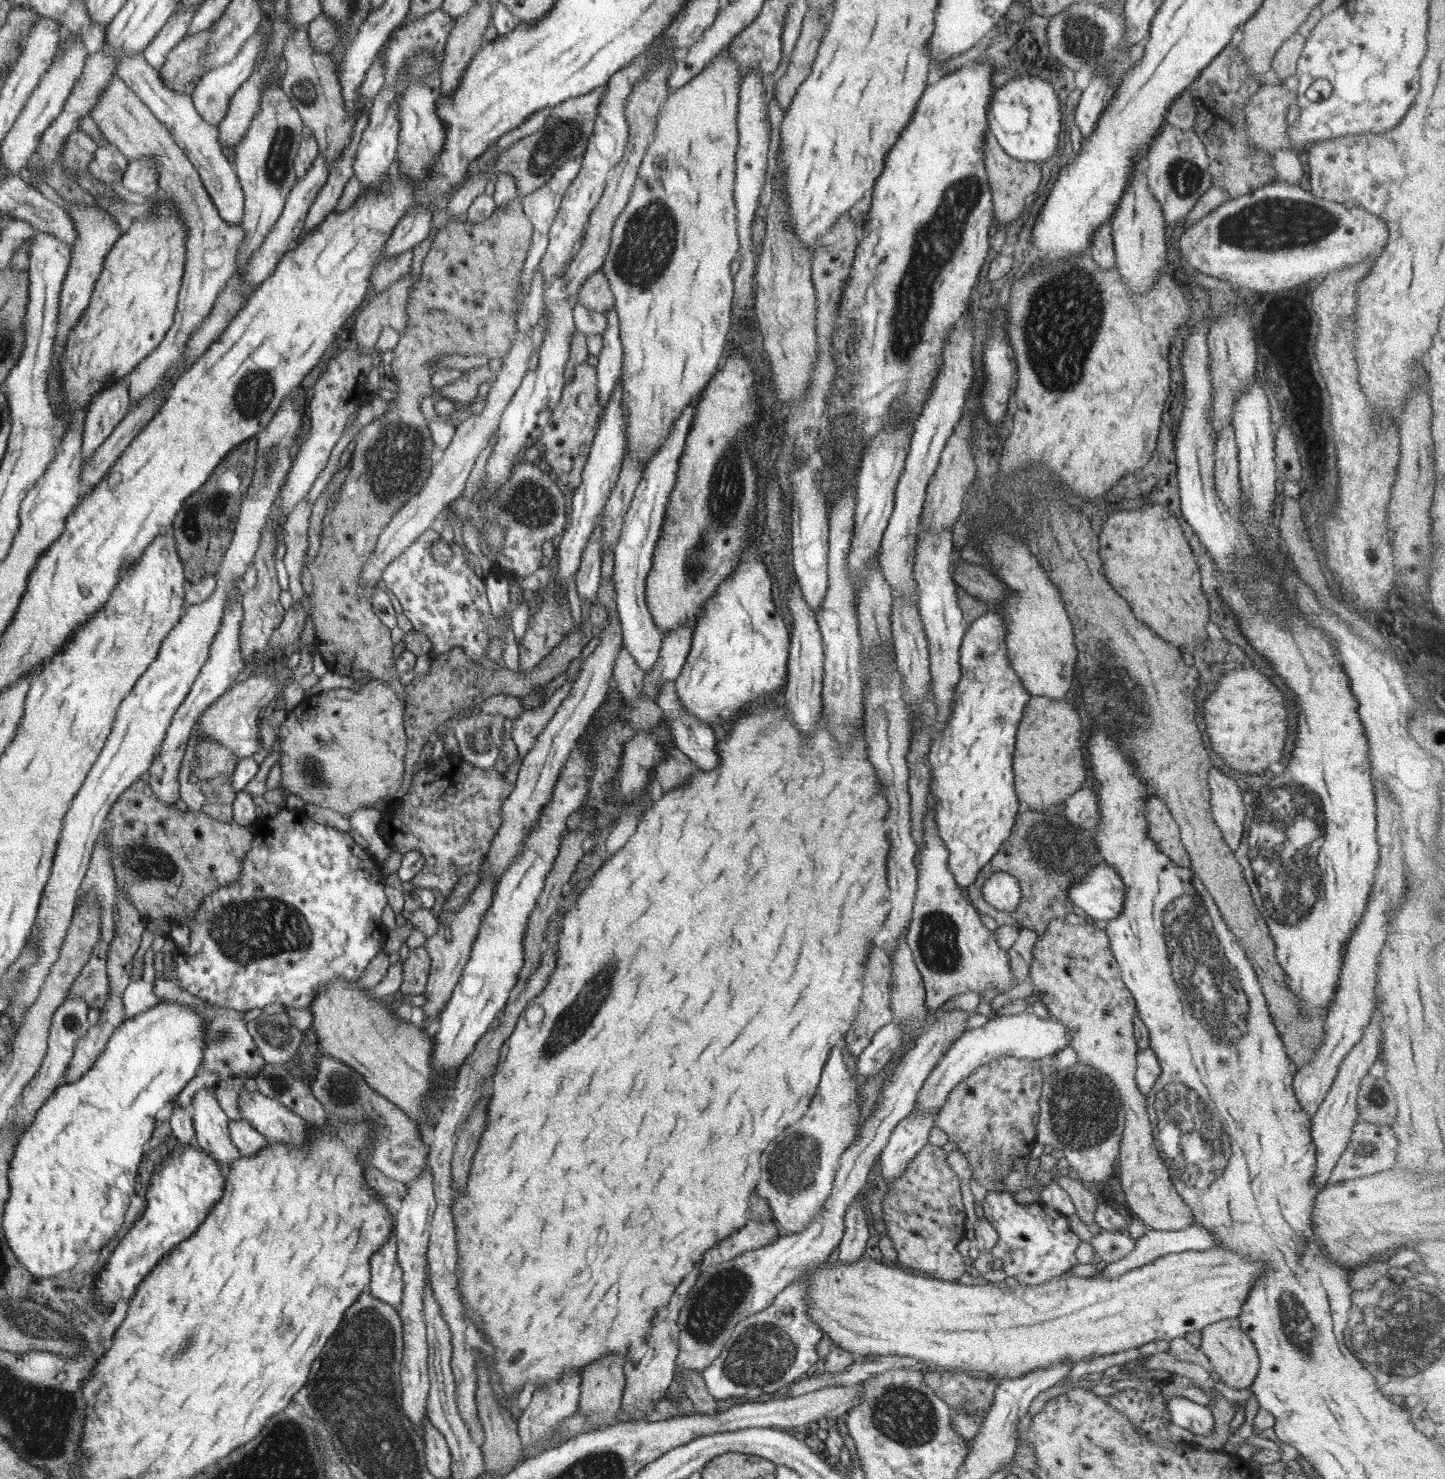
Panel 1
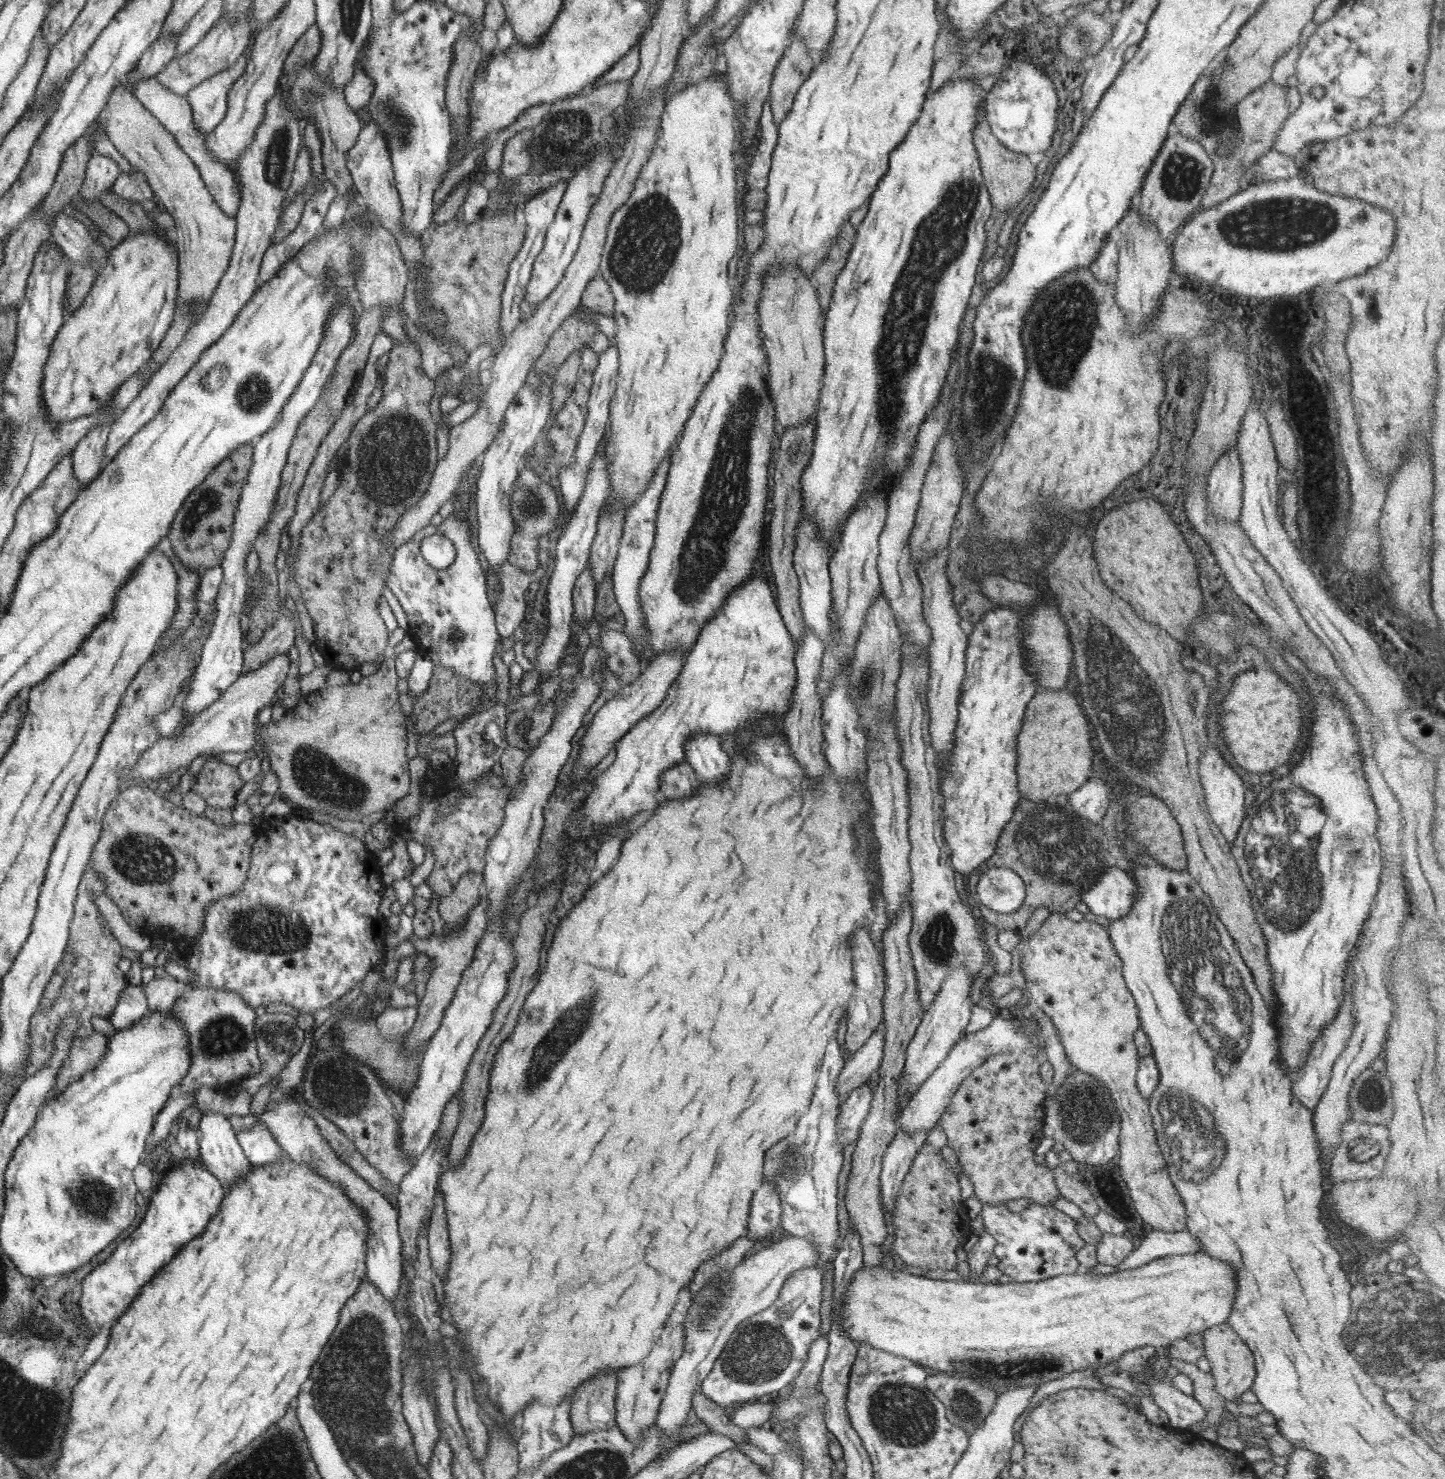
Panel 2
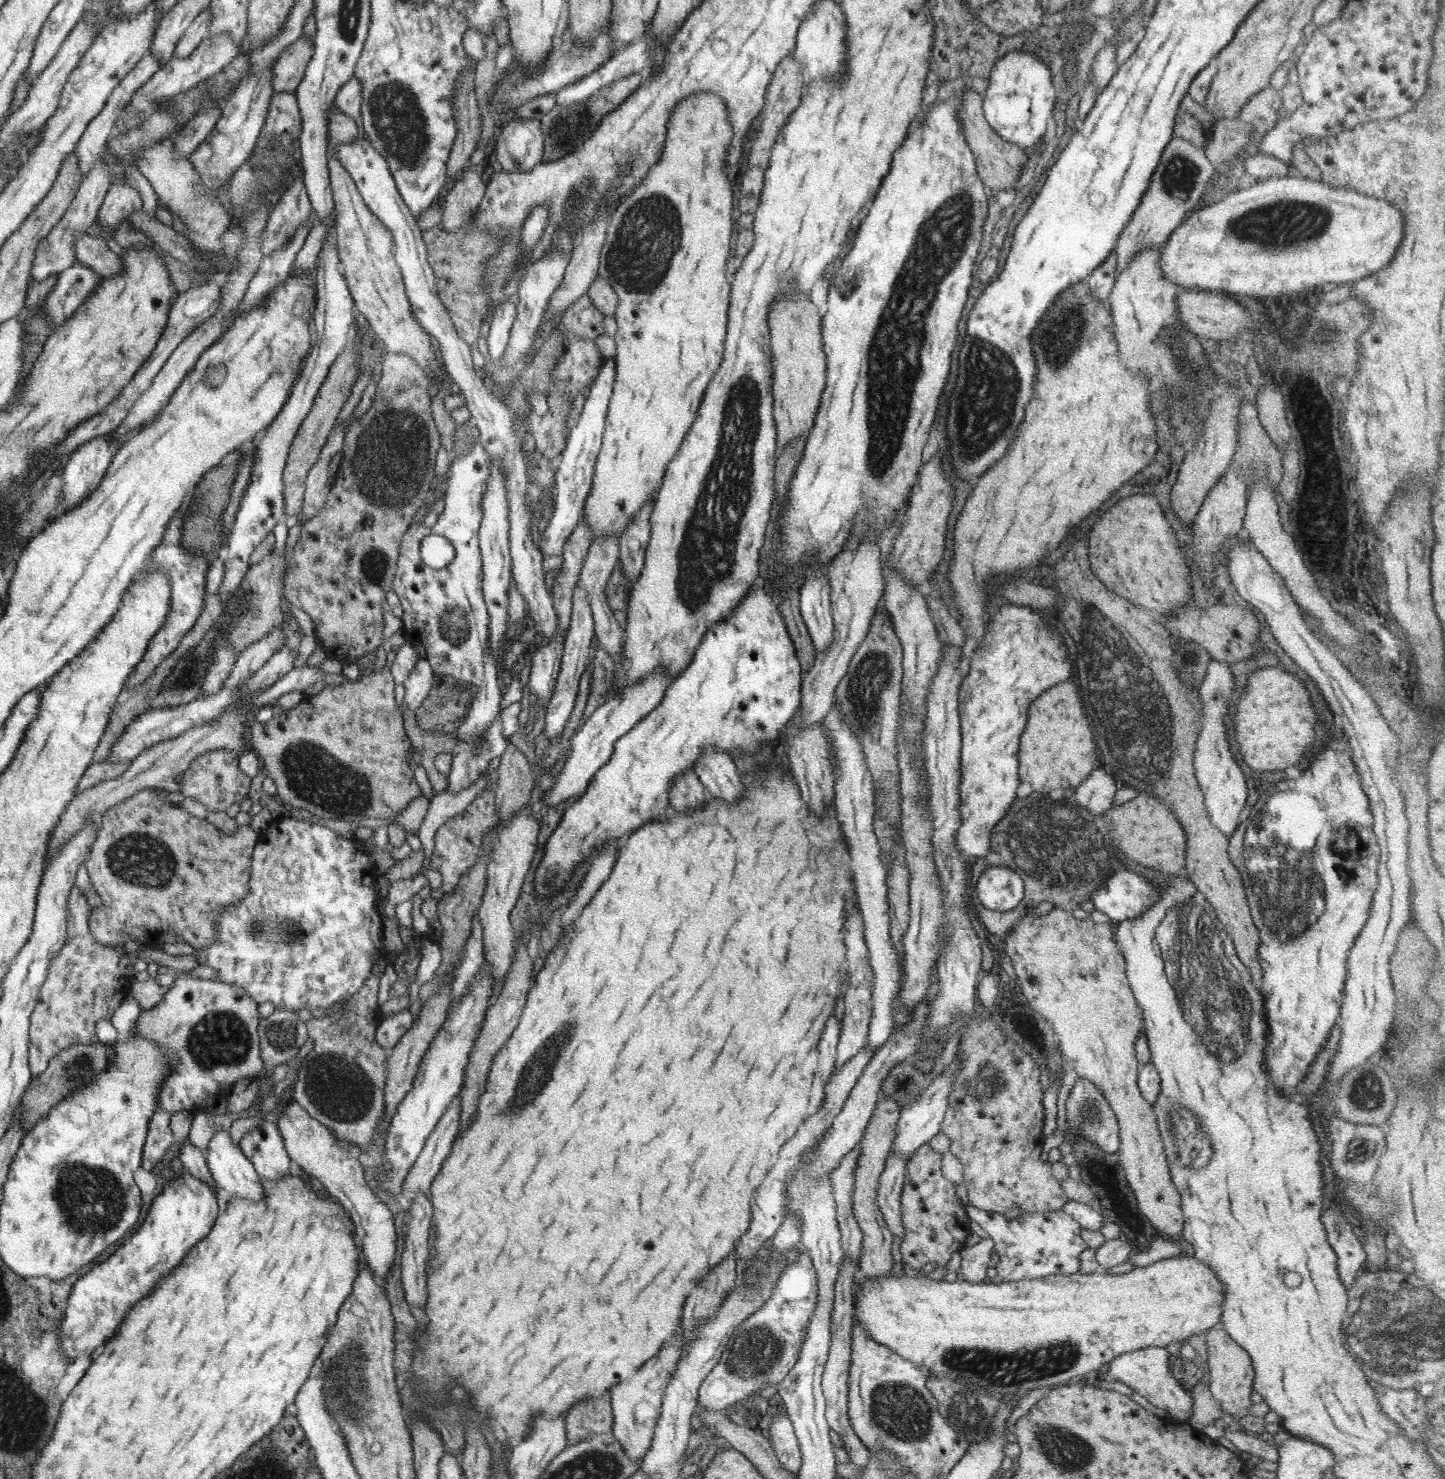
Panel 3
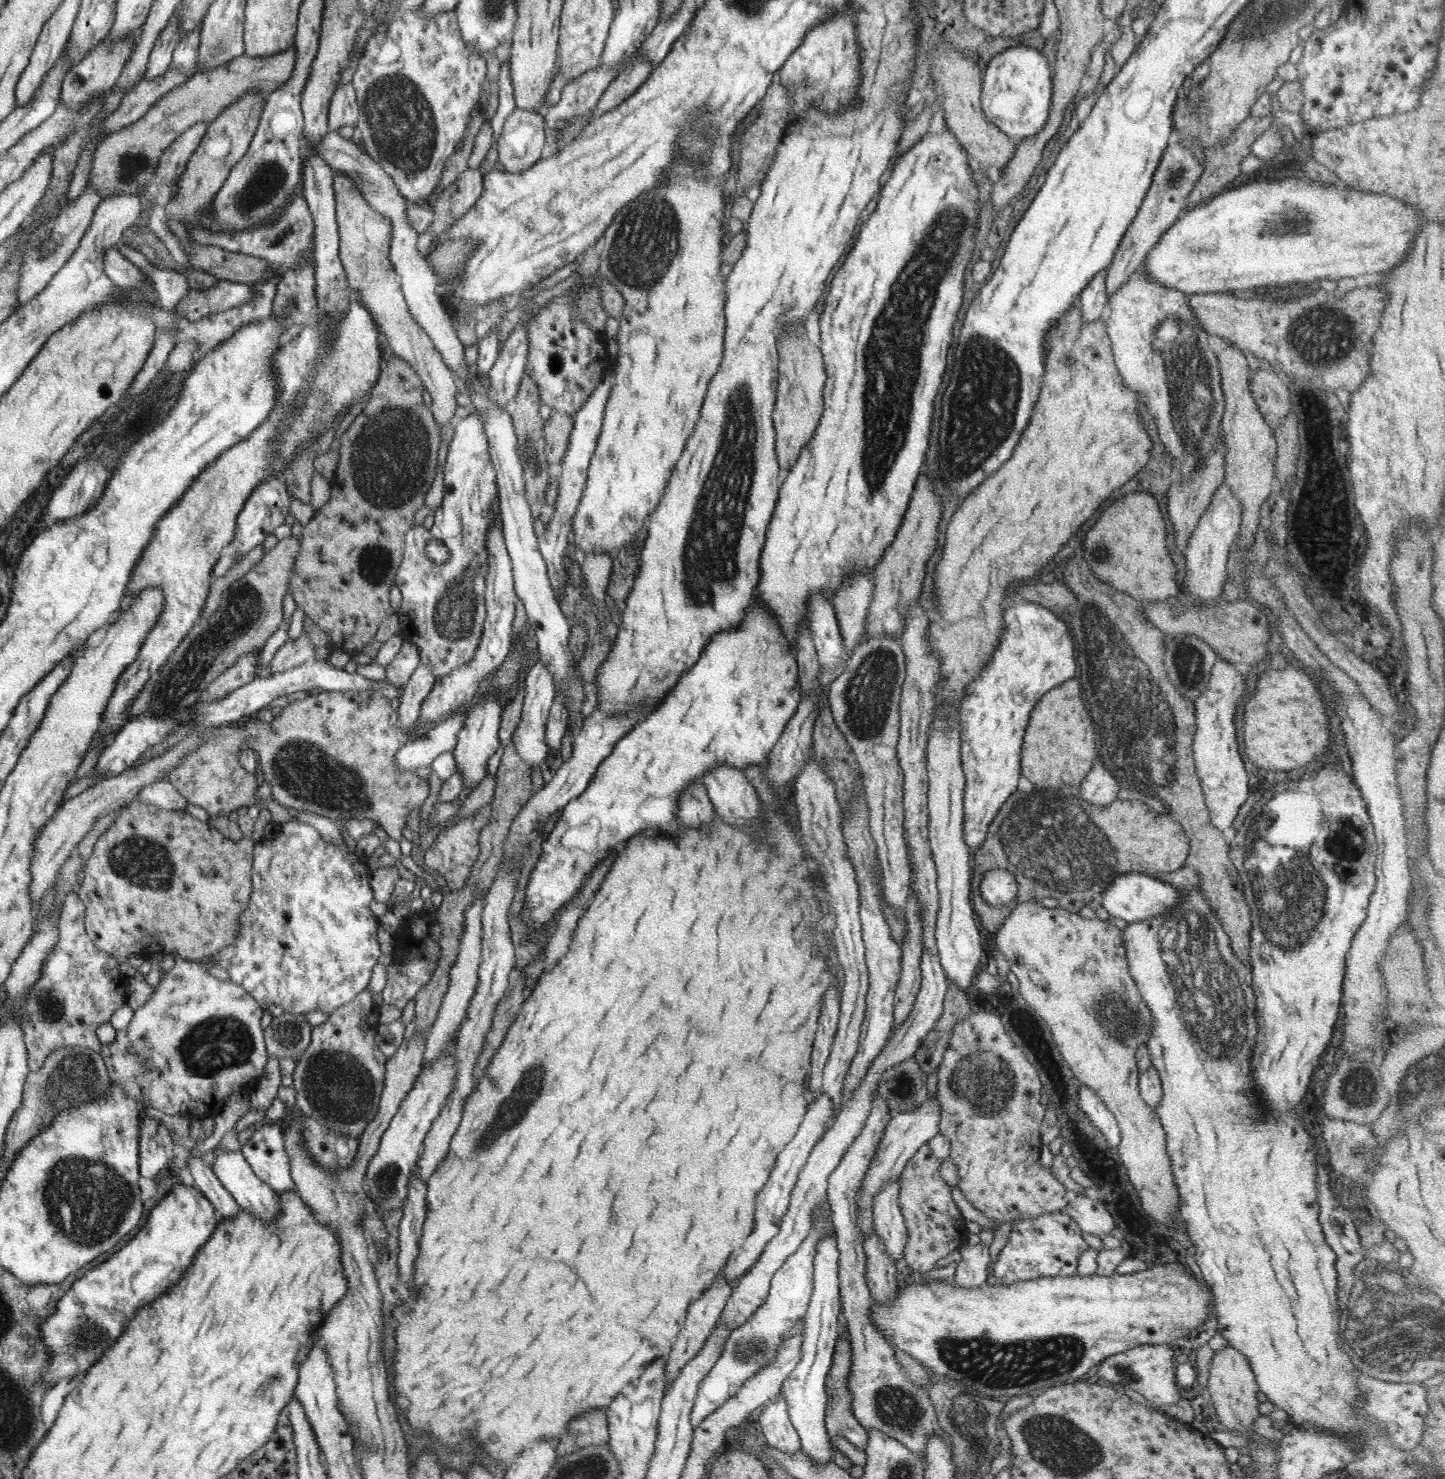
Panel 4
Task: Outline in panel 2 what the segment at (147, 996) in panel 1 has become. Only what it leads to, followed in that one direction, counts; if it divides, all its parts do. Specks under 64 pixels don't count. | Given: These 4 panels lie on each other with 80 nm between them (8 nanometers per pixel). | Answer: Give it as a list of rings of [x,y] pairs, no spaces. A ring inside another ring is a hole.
[[[142,983],[138,986],[128,985],[120,992],[120,998],[117,999],[116,1008],[112,1011],[110,1024],[119,1031],[129,1028],[133,1023],[141,1020],[149,1012],[143,994]]]

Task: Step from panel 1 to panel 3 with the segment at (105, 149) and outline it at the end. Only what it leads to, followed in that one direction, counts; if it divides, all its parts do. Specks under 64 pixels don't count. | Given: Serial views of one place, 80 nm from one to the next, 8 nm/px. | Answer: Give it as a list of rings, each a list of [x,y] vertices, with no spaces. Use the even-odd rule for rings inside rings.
[[[96,160],[91,170],[82,177],[80,187],[77,188],[76,195],[72,199],[72,203],[68,205],[64,215],[61,216],[59,222],[55,223],[51,231],[40,240],[33,253],[32,267],[29,271],[28,280],[45,280],[48,276],[64,271],[67,267],[71,267],[75,262],[74,242],[80,234],[86,234],[89,226],[96,220],[96,212],[99,205],[102,204],[103,198],[111,183],[109,182],[108,172],[104,162]]]

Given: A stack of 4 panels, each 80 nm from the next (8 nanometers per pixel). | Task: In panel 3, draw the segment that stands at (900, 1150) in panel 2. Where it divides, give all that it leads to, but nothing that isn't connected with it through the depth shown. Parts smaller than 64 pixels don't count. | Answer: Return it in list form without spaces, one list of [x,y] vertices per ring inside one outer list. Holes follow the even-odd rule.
[[[889,1152],[883,1170],[878,1176],[878,1185],[874,1202],[881,1213],[882,1222],[895,1238],[903,1238],[901,1222],[900,1192],[903,1184],[905,1166],[910,1157],[897,1157]]]

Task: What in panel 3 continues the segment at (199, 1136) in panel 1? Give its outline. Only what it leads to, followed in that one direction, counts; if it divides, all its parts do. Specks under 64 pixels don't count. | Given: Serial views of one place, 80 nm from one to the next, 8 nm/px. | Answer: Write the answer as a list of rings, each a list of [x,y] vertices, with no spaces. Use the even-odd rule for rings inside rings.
[[[215,1132],[203,1149],[203,1153],[209,1174],[211,1174],[211,1178],[214,1180],[217,1188],[223,1188],[229,1196],[236,1196],[237,1198],[244,1198],[244,1200],[252,1200],[253,1202],[259,1202],[264,1197],[261,1181],[255,1173],[251,1162],[245,1158],[238,1145],[231,1141],[228,1132]]]

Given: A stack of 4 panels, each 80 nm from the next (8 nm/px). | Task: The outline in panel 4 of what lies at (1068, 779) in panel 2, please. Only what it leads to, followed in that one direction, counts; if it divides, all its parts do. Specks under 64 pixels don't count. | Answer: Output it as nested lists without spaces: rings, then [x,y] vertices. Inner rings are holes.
[[[1077,677],[1060,682],[1038,699],[1029,713],[1022,738],[1020,774],[1035,787],[1063,790],[1079,782],[1095,764],[1096,732],[1083,708]]]

